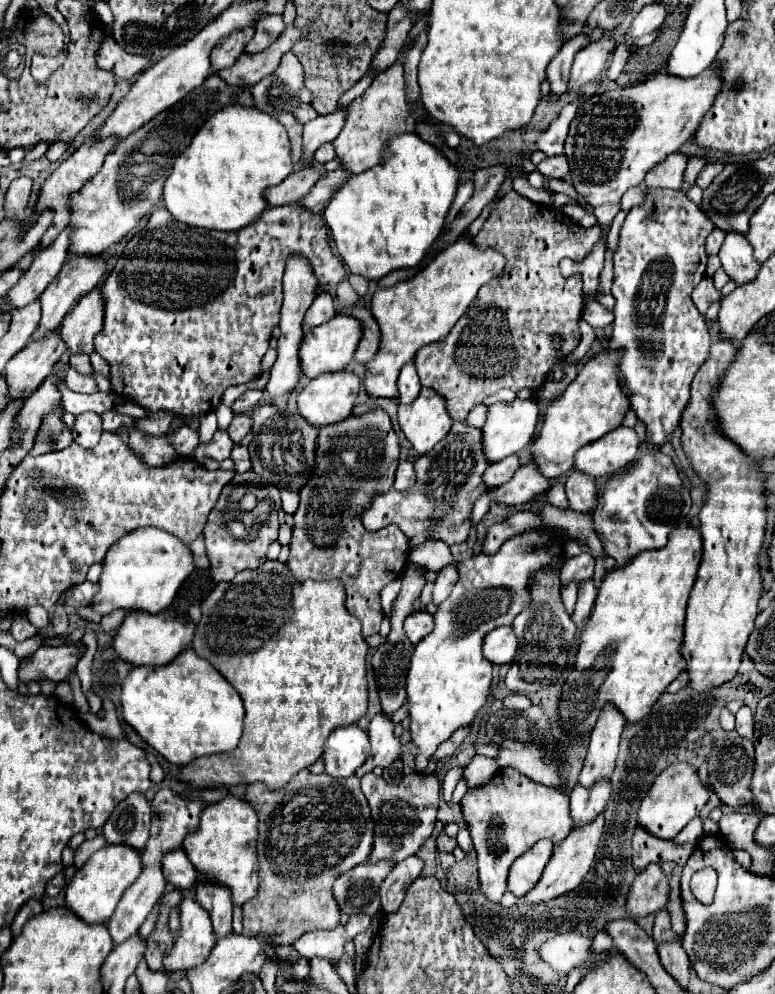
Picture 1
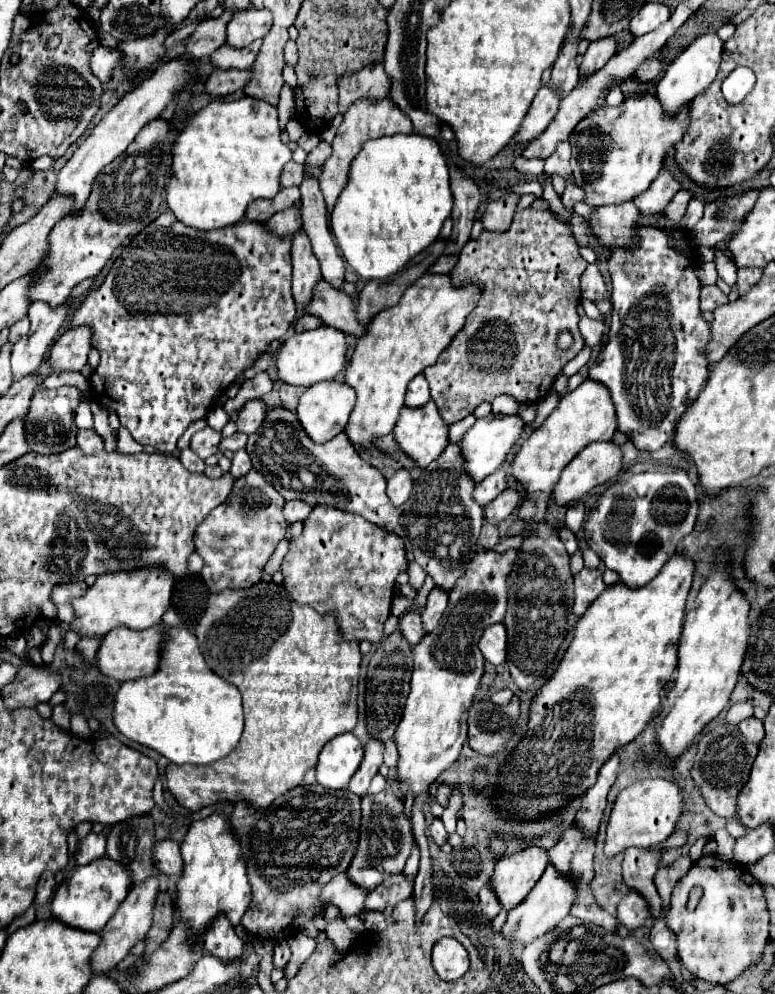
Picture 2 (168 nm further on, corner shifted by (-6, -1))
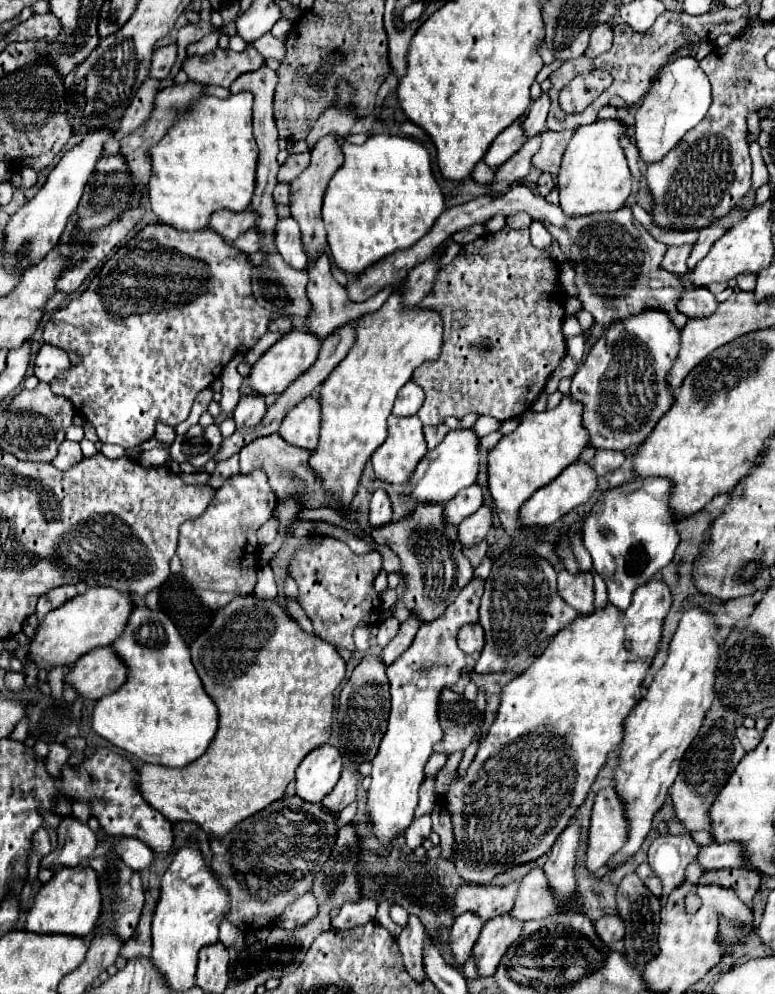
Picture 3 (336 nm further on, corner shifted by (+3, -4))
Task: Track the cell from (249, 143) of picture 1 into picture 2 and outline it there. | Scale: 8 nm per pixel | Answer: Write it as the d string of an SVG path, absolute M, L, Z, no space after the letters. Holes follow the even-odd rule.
M242 97L232 103L210 103L200 109L178 135L174 143L172 179L166 189L166 203L178 221L200 231L222 229L234 225L246 217L246 209L252 201L264 197L270 199L280 191L280 175L284 165L292 159L292 151L280 139L278 109L256 97Z

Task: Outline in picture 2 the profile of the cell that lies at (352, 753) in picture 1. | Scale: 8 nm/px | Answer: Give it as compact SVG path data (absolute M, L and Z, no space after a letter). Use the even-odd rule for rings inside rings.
M342 733L324 745L316 765L316 781L326 789L346 789L362 759L360 739L354 733Z

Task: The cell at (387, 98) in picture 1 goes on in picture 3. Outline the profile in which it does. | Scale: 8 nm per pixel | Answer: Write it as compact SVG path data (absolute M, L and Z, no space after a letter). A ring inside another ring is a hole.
M325 136L325 140L319 140L315 144L315 148L311 150L311 164L305 168L305 172L297 180L291 182L289 208L291 208L291 216L301 226L303 248L305 248L305 254L309 260L323 254L323 250L327 246L327 232L325 232L325 226L321 220L321 204L323 204L325 188L341 164L343 164L343 156L341 156L341 150L337 144L337 136Z

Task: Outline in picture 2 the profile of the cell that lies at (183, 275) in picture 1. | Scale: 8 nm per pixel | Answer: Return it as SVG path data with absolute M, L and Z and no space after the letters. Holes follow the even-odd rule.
M166 211L166 213L162 213L158 219L154 219L144 231L140 231L124 249L122 249L122 253L118 255L118 259L114 261L114 265L112 265L112 269L110 269L110 273L106 275L106 279L104 279L104 283L96 289L96 291L90 291L88 293L88 297L80 303L80 307L74 311L74 315L72 315L72 321L70 321L70 325L90 325L92 329L94 329L94 339L92 339L92 343L94 343L94 347L98 345L98 353L100 353L100 365L98 365L98 369L96 369L96 373L94 373L94 377L90 379L90 391L92 391L92 399L98 399L106 409L112 409L112 411L116 411L118 413L118 417L120 417L120 423L122 423L122 427L126 427L130 433L132 433L132 437L140 443L140 445L152 445L154 449L158 449L160 453L172 453L174 449L176 449L176 441L178 441L178 437L184 433L184 429L192 423L192 421L198 421L198 419L204 419L206 415L208 415L208 411L212 409L212 403L262 355L262 353L266 353L266 349L268 349L268 345L272 343L272 341L276 341L276 339L282 339L286 333L288 333L288 329L292 323L296 320L296 307L295 302L291 292L291 280L292 280L292 264L291 263L291 254L290 250L292 249L292 237L294 235L284 235L284 237L280 237L280 235L276 235L276 233L272 233L264 223L254 223L254 221L248 221L248 219L244 219L244 221L240 221L238 225L230 225L230 227L226 227L226 229L218 229L218 231L198 231L198 229L192 229L192 227L186 227L184 223L180 223L170 211Z

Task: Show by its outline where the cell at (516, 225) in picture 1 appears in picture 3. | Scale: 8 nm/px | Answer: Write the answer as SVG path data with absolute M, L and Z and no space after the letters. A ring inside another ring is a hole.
M503 228L495 234L487 234L487 236L481 236L477 238L475 242L471 244L465 244L461 248L461 252L453 258L453 262L441 270L437 276L435 276L435 282L433 282L433 290L431 294L427 294L421 302L419 302L419 308L425 308L425 310L435 310L441 314L441 320L443 320L443 348L441 348L441 356L433 362L423 362L415 372L413 372L413 382L417 382L423 390L425 390L425 404L421 406L421 410L417 412L419 420L423 424L443 424L445 418L449 416L455 416L455 418L463 418L465 414L469 412L475 412L475 414L487 414L487 416L493 416L495 420L503 422L503 420L509 420L509 418L517 418L521 416L525 410L531 408L533 400L543 392L545 384L547 384L547 378L551 376L551 372L557 368L559 360L565 356L565 338L563 338L563 332L561 332L561 322L563 322L563 290L561 290L561 284L559 284L559 272L557 272L557 264L551 262L547 258L547 254L539 248L535 248L529 240L529 230L511 230L511 228Z

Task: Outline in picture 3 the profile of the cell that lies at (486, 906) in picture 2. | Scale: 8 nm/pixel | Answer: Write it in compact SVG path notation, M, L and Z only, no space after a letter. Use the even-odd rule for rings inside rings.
M471 912L455 918L449 934L449 944L457 966L463 966L471 956L471 950L473 950L473 944L477 942L481 926L483 926L483 920L479 920L479 916L473 916Z

